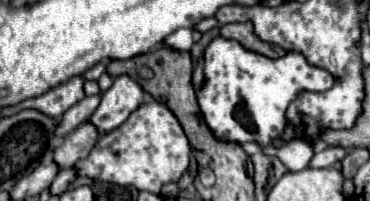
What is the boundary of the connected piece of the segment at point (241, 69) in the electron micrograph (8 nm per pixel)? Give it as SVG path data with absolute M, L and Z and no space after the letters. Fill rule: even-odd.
M214 38L204 52L204 86L198 92L202 116L216 138L230 142L258 142L268 146L286 128L288 104L302 90L324 92L334 84L334 76L310 66L302 54L286 54L278 60L254 54L234 40Z

